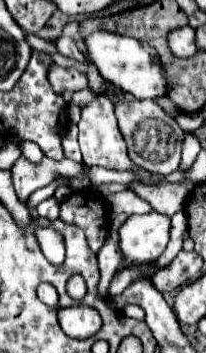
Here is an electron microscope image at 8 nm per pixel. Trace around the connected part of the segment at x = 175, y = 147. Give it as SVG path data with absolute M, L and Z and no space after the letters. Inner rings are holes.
M115 99L115 115L119 121L119 131L127 143L129 149L129 159L135 165L141 165L145 171L149 173L159 173L159 175L169 175L173 171L177 171L181 162L182 145L184 131L177 125L177 121L163 111L163 107L159 107L155 101L125 101L125 99ZM137 145L155 145L153 151L149 151L149 159L137 153Z

